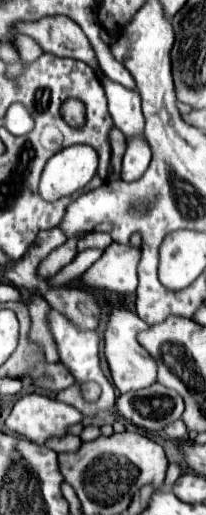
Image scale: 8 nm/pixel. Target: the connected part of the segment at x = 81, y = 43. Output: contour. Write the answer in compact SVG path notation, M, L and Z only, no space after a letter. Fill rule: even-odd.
M44 18L34 24L18 24L18 32L32 36L44 52L56 56L68 56L86 62L92 70L98 70L98 60L88 38L82 34L70 18Z

